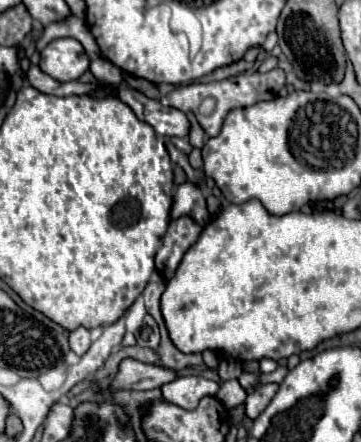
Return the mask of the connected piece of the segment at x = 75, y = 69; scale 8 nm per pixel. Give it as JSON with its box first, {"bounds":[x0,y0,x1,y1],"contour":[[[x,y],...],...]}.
{"bounds":[40,37,88,81],"contour":[[[62,37],[44,47],[40,69],[56,81],[76,81],[88,69],[88,63],[84,47],[72,37]]]}

